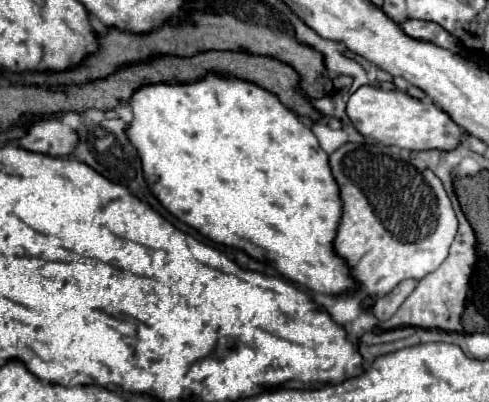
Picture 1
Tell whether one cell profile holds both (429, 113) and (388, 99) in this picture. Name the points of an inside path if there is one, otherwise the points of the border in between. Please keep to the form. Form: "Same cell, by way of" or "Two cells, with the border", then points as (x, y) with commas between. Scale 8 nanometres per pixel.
Same cell, by way of (409, 124)

